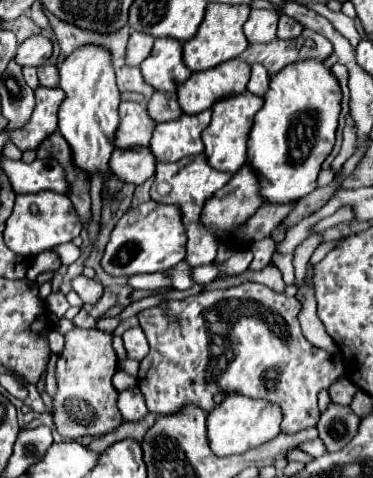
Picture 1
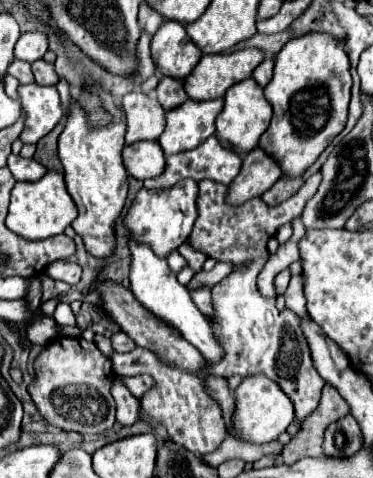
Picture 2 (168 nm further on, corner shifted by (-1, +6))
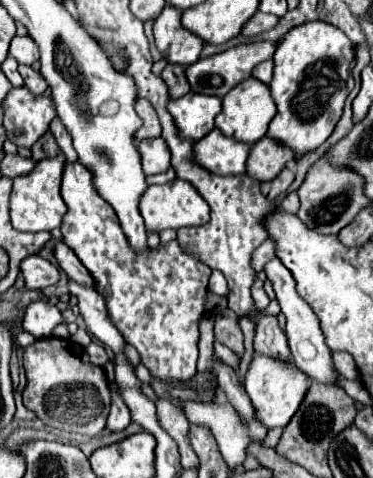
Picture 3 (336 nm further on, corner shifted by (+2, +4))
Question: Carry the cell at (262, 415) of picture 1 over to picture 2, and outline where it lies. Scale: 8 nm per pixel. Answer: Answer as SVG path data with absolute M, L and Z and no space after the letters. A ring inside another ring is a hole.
M256 375L256 377L242 379L242 383L234 389L234 399L236 399L236 405L234 405L228 429L240 441L248 441L248 443L276 441L280 437L280 433L284 433L286 427L294 419L292 403L278 389L278 385L272 381L266 381L266 377Z

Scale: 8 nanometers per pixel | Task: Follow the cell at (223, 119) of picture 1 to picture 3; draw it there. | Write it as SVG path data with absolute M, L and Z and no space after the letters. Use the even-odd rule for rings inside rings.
M249 77L245 81L241 81L237 87L233 87L233 91L229 91L223 97L223 111L215 117L215 127L223 131L223 135L233 137L237 141L243 143L257 143L261 137L265 137L267 127L271 123L271 119L275 117L275 101L271 97L271 91L265 83L257 81L255 77Z

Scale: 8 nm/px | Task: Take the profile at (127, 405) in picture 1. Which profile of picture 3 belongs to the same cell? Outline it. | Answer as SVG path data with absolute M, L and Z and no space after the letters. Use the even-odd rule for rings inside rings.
M113 391L113 407L109 411L109 417L107 417L107 429L109 431L123 431L127 425L131 423L131 413L127 409L127 405L123 403L121 395L117 391Z

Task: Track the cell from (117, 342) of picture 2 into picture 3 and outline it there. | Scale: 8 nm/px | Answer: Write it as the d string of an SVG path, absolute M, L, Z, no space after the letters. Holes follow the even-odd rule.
M91 343L89 347L85 347L85 351L87 351L87 355L89 355L89 361L91 361L93 365L99 365L99 367L103 367L103 365L109 361L109 357L107 357L105 349L103 349L99 343Z

